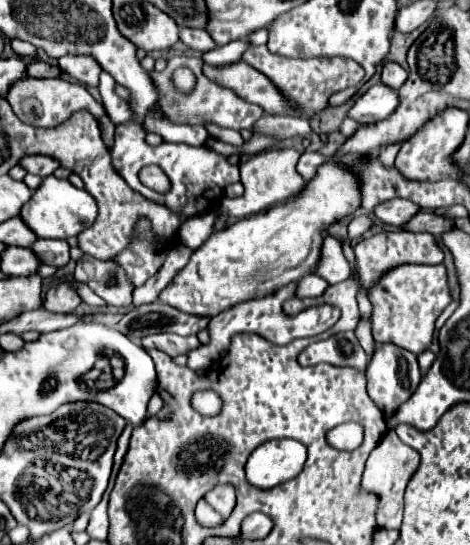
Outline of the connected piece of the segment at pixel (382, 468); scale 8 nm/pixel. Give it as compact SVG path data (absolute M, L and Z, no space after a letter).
M389 430L381 438L379 446L371 452L371 456L369 456L367 464L365 464L361 488L365 492L375 492L379 496L375 520L377 520L377 524L381 528L399 528L401 526L405 486L409 484L409 478L413 476L413 472L417 472L417 466L419 466L419 454L413 448L409 448L407 444L403 444L393 430Z

